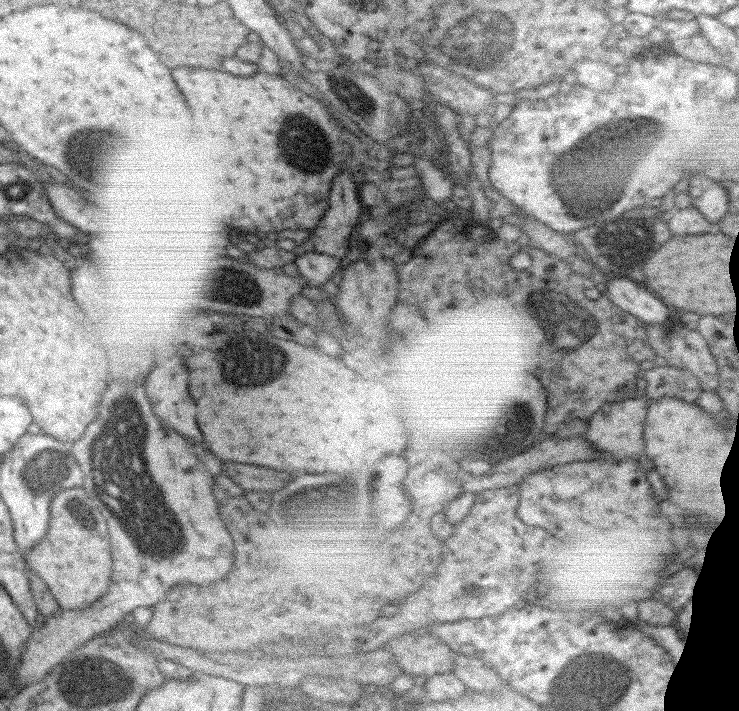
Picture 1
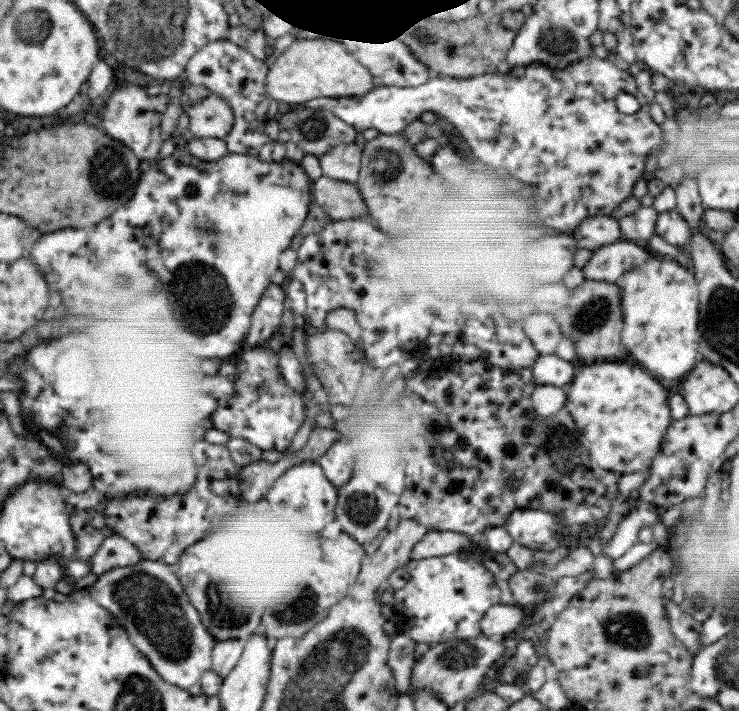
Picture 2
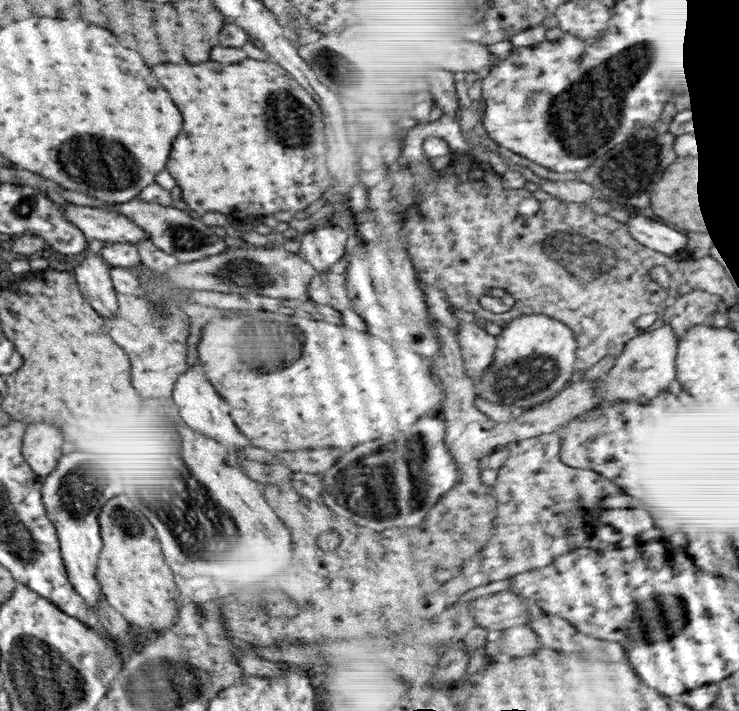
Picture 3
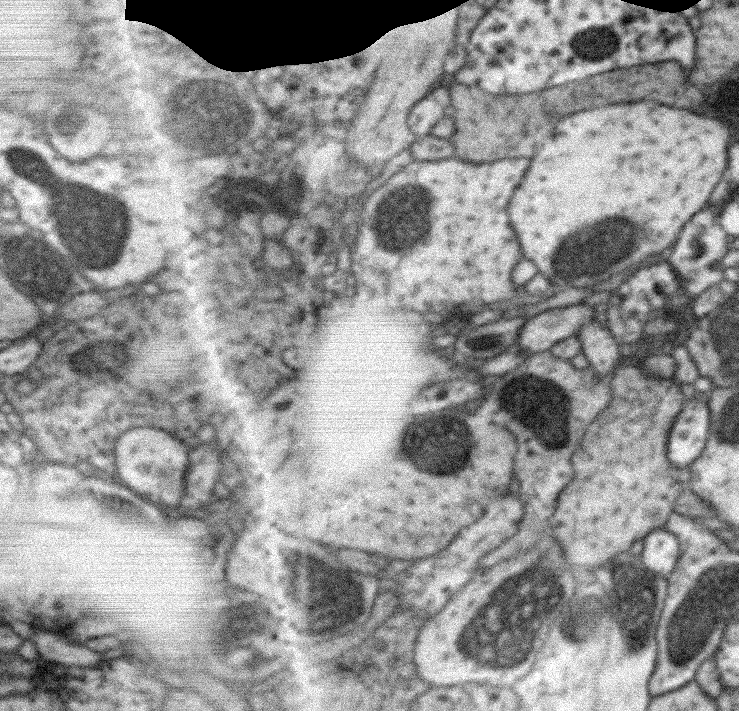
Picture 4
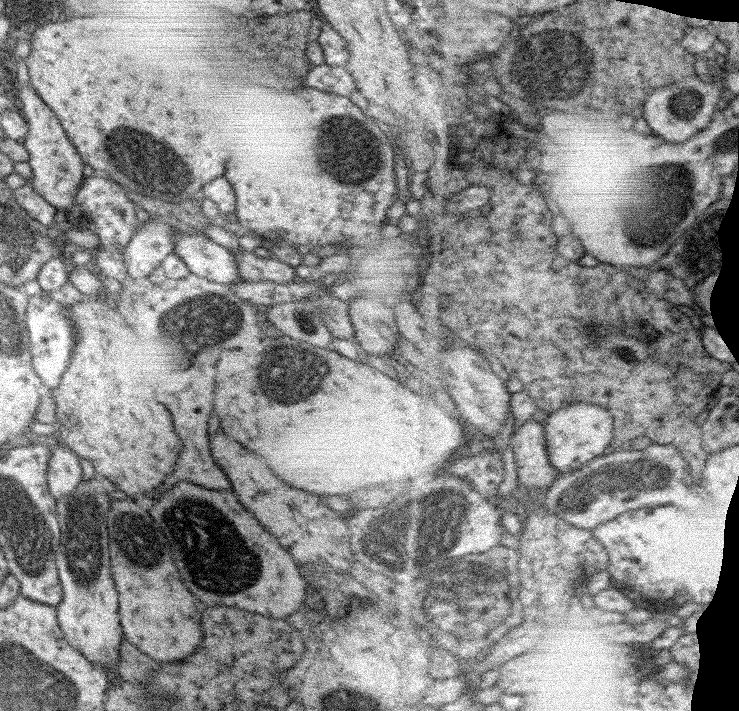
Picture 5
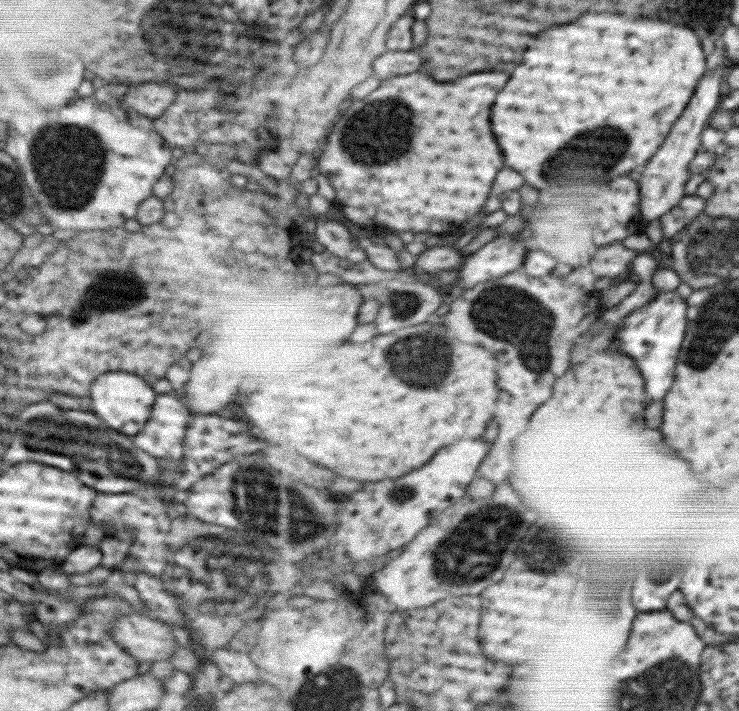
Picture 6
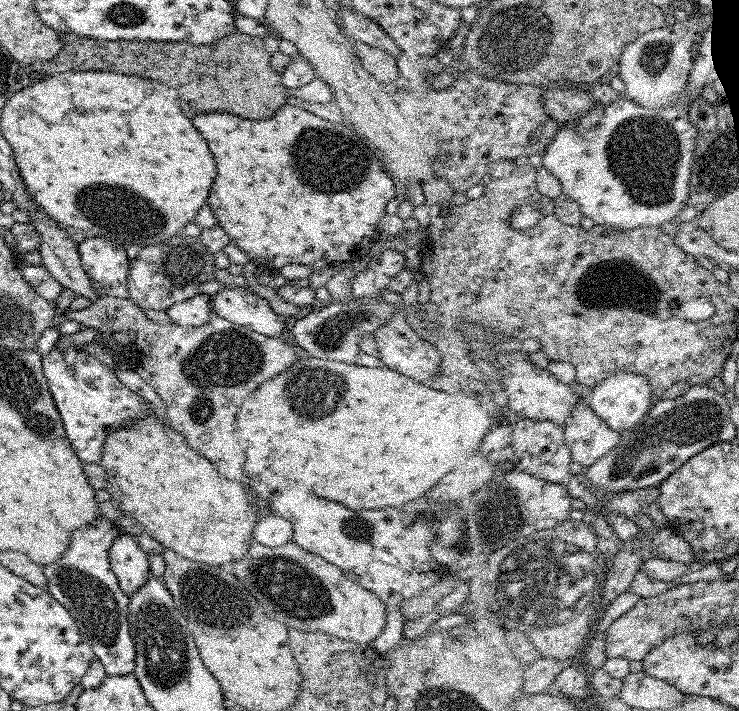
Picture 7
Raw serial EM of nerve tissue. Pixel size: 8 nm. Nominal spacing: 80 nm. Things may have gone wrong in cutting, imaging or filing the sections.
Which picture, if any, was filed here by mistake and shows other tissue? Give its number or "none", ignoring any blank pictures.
2

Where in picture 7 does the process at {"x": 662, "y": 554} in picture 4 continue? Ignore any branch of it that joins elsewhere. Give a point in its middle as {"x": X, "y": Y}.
{"x": 127, "y": 558}

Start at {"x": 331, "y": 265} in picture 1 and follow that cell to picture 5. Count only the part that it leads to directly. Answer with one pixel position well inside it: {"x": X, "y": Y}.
{"x": 373, "y": 322}

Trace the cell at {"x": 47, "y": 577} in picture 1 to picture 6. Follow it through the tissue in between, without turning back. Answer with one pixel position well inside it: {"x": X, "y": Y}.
{"x": 523, "y": 616}

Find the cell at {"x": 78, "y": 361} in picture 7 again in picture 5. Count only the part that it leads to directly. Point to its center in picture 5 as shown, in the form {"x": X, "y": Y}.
{"x": 51, "y": 335}

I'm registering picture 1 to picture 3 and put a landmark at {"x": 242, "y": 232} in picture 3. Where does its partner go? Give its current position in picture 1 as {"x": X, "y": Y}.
{"x": 235, "y": 245}

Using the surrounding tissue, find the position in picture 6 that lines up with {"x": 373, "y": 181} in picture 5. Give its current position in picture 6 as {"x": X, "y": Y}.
{"x": 351, "y": 162}

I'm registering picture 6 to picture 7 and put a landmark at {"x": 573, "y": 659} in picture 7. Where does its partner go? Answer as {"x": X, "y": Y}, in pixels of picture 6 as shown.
{"x": 199, "y": 655}

